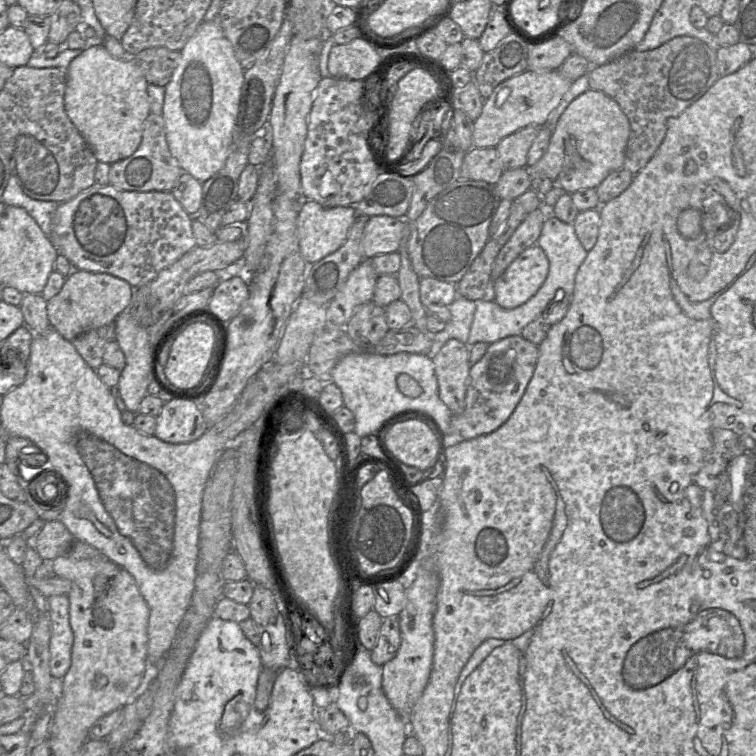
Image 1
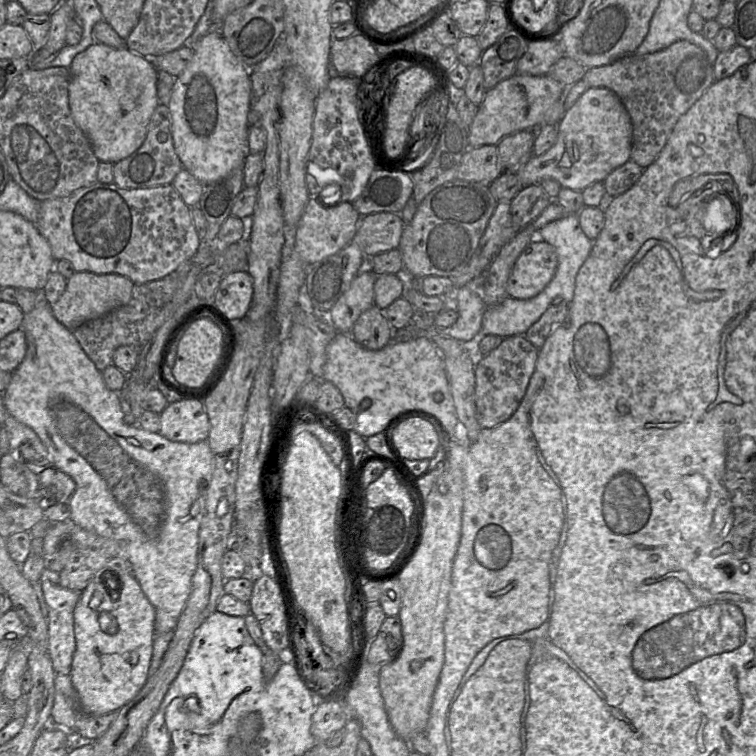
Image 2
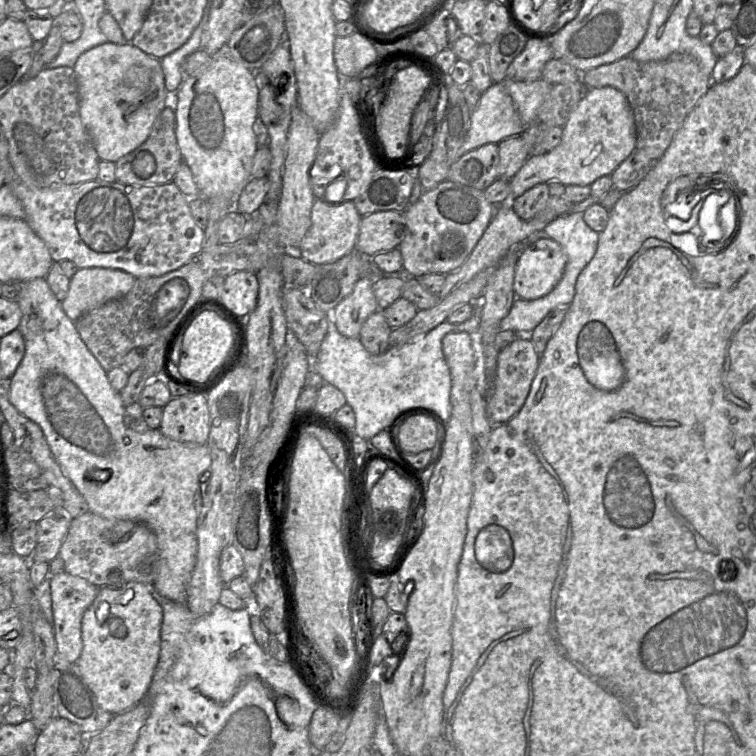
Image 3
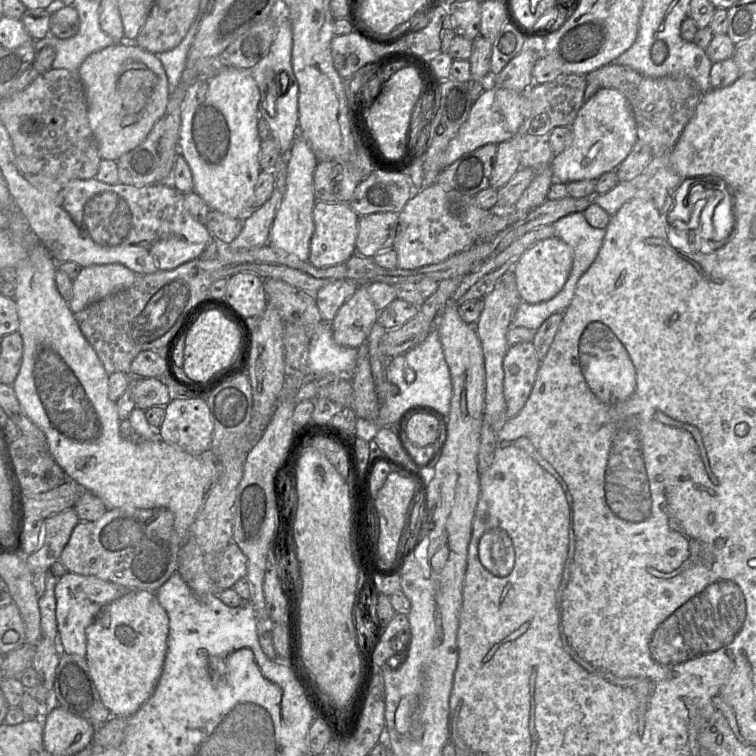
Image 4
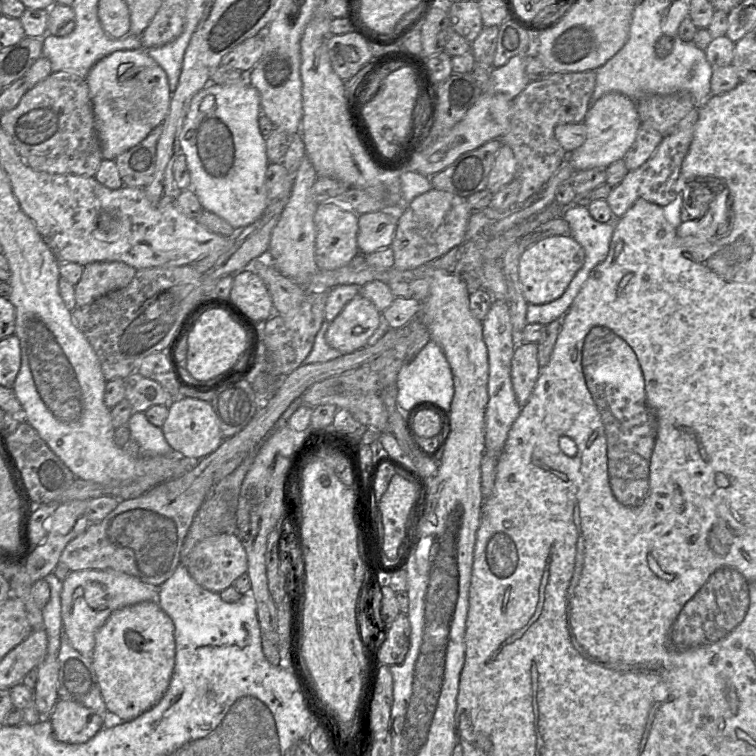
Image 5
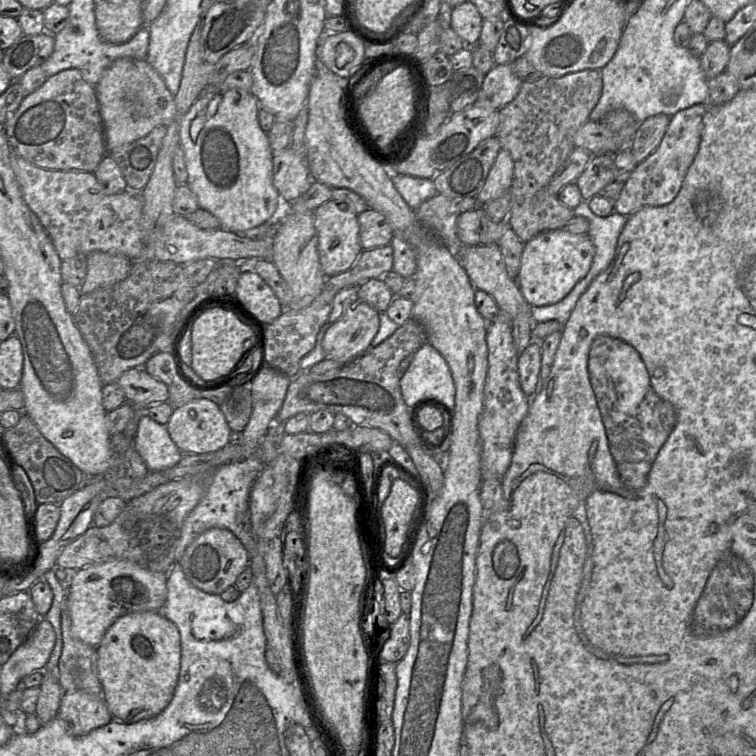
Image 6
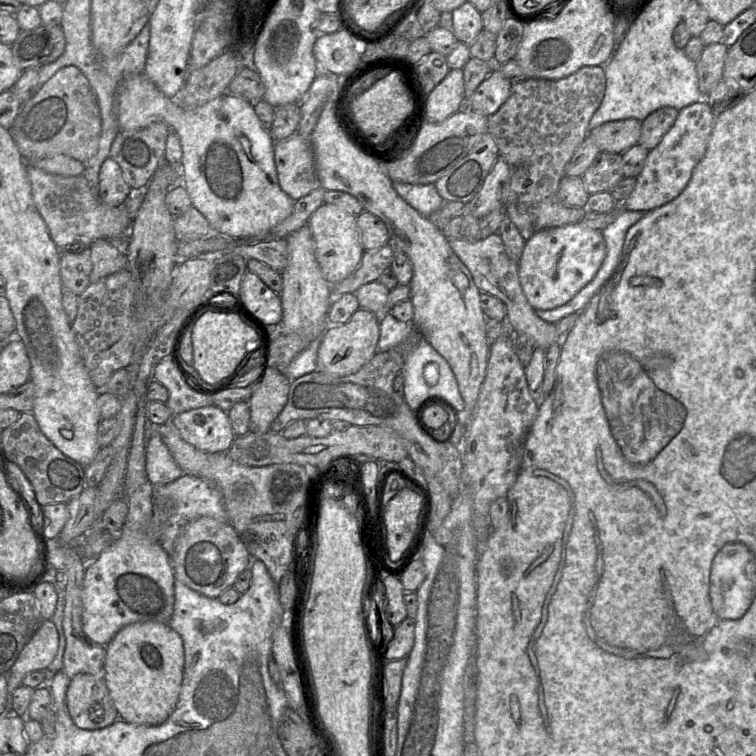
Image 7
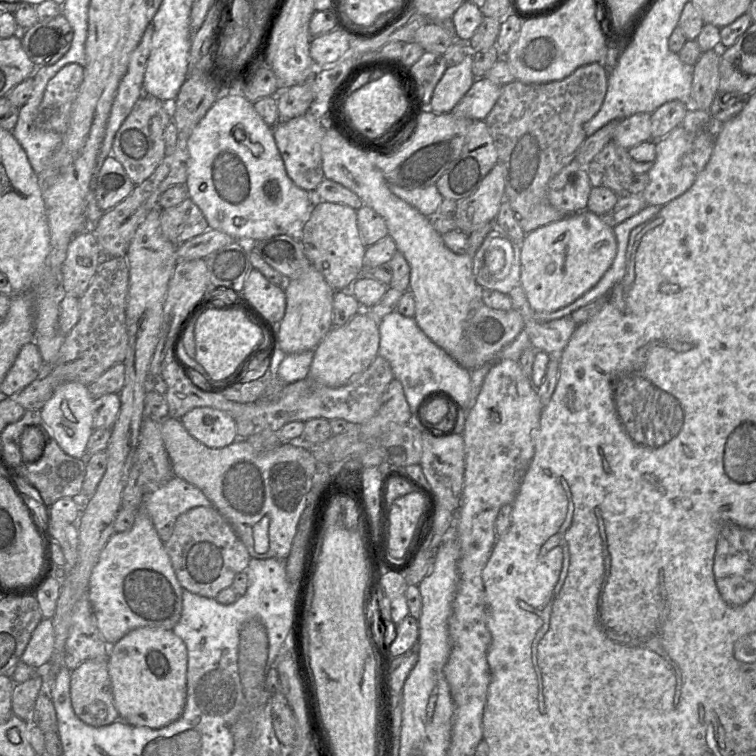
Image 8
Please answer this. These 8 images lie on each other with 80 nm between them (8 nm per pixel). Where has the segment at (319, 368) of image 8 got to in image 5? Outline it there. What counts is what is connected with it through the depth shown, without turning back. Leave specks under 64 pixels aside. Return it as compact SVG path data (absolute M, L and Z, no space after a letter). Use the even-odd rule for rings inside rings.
M359 293L330 322L326 342L342 355L353 353L376 336L380 322L381 312Z

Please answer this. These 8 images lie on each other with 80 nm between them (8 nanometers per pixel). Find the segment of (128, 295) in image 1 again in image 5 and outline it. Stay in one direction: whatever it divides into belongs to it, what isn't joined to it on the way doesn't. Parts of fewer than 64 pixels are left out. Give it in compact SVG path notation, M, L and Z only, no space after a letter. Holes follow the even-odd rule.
M121 261L87 264L83 268L81 279L74 286L77 306L91 304L112 291L125 288L133 280L136 271Z

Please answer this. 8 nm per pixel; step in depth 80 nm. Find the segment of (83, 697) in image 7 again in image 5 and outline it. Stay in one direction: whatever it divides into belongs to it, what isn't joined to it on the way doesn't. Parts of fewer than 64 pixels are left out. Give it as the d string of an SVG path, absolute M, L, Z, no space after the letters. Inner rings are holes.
M58 700L48 718L54 738L62 743L83 744L103 727L103 717L71 701Z

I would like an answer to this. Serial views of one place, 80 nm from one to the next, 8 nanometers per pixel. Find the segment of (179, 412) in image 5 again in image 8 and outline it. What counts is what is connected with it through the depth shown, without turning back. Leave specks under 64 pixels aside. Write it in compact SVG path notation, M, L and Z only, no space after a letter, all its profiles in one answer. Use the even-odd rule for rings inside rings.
M197 407L180 421L191 436L209 448L224 448L238 439L236 421L225 411Z

